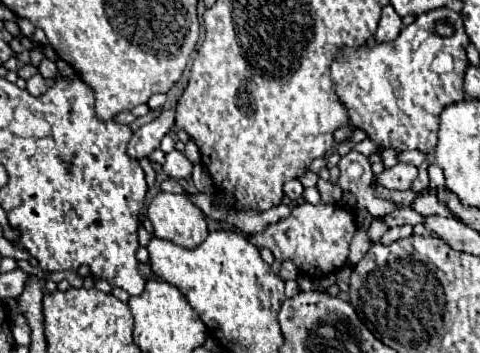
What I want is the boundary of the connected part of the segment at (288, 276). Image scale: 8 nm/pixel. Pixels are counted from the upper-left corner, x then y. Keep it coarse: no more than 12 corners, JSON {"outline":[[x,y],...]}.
{"outline":[[291,260],[282,262],[279,276],[283,281],[296,280],[299,269]]}

